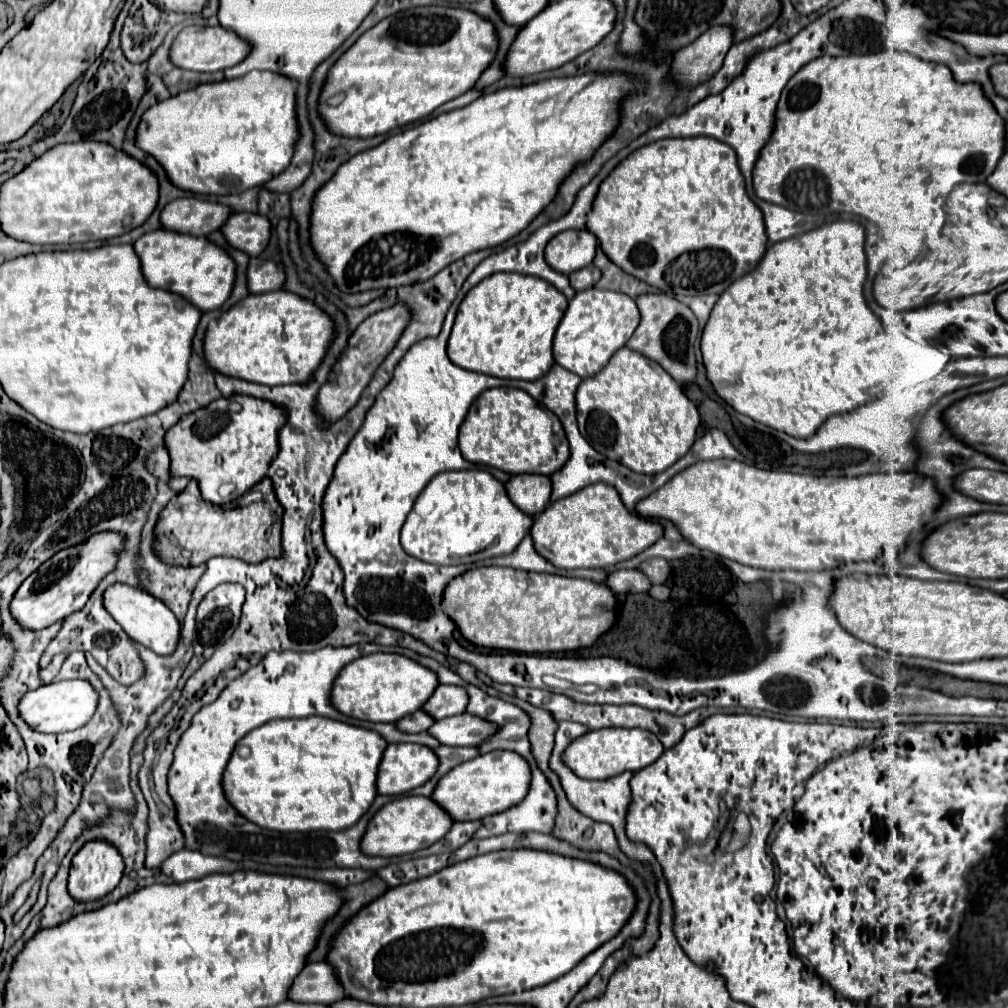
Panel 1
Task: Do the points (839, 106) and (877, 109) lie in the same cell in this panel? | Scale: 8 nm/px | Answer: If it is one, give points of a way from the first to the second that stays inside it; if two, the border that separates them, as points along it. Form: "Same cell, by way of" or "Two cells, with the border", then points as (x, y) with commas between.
Same cell, by way of (859, 110)

